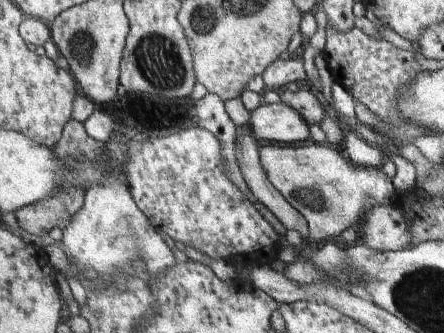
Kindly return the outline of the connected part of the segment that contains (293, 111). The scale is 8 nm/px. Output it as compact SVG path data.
M269 103L251 113L249 126L253 136L261 142L286 142L297 144L311 138L308 120L296 108L285 104Z

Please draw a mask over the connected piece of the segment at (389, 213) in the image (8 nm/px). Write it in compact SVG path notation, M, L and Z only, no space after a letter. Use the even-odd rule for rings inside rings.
M391 204L375 206L371 210L367 210L357 242L367 244L371 250L378 250L379 252L398 251L409 247L411 245L411 233L404 213Z

